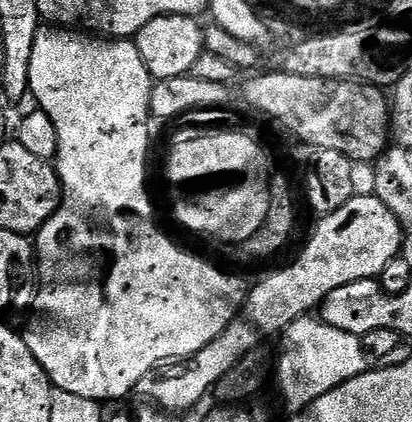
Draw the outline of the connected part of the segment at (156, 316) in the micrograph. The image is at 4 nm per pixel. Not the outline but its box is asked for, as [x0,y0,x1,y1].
[24,26,248,402]

